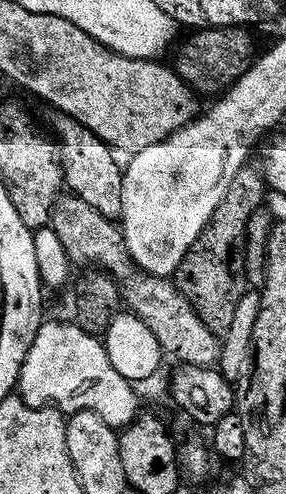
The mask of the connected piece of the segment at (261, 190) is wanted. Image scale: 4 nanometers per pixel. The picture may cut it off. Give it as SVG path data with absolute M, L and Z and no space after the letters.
M256 167L240 168L231 178L227 194L215 206L204 230L195 238L189 252L171 275L195 314L216 334L224 334L231 326L235 306L247 291L245 278L245 231L255 209L262 207L267 185Z

